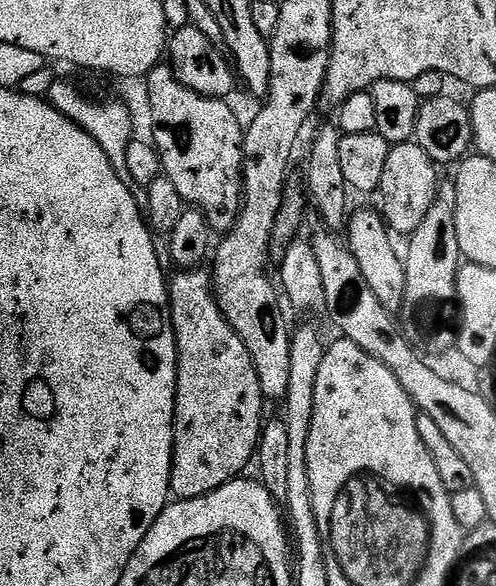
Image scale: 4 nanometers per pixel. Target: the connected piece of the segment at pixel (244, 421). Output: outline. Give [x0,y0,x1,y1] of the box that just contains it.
[168,268,264,500]

